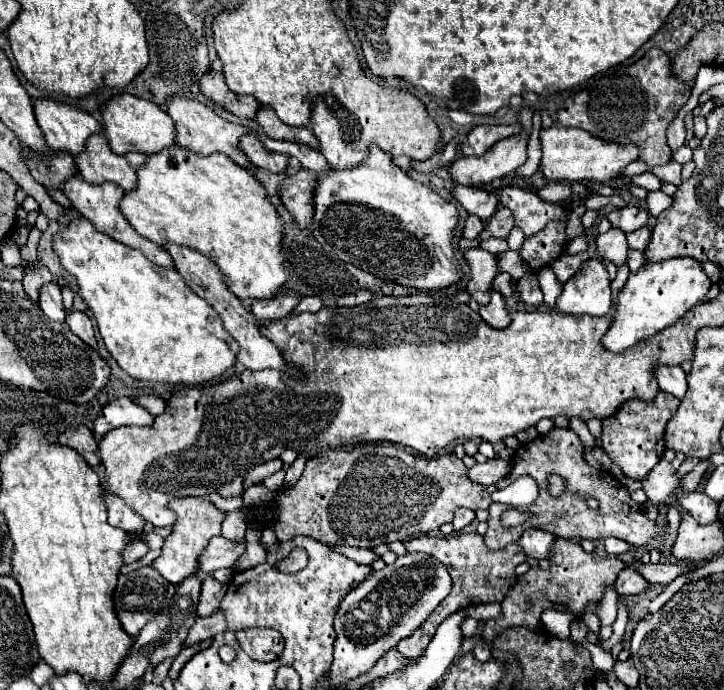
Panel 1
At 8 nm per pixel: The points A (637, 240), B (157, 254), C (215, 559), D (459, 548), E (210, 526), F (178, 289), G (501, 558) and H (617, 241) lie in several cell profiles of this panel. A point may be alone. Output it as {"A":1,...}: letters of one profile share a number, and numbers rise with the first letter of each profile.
{"A":1,"B":2,"C":3,"D":4,"E":5,"F":6,"G":4,"H":7}

